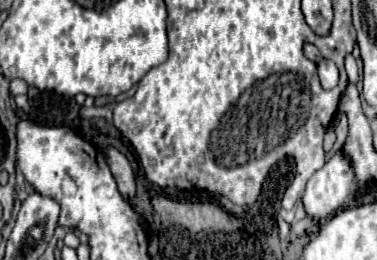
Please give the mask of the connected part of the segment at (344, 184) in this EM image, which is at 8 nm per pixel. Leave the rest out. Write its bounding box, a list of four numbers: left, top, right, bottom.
[302,152,356,220]

